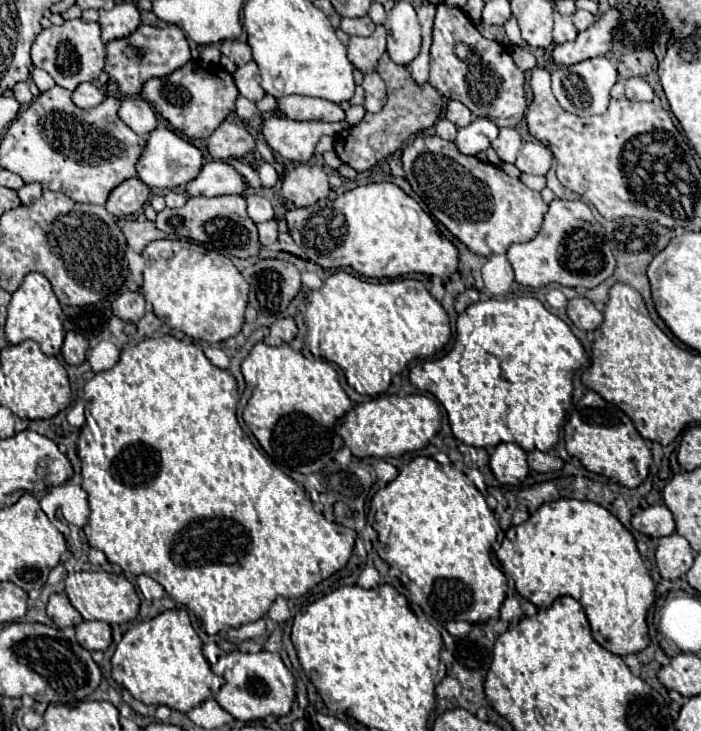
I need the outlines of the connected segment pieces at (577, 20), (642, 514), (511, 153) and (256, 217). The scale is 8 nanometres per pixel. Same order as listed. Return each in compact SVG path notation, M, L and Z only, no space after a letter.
M577 10L575 14L573 14L573 24L575 24L575 28L581 32L581 30L587 30L589 26L593 26L593 22L595 22L595 16L591 14L591 12L587 12L587 10Z
M655 504L645 510L639 510L631 518L631 526L649 538L661 538L675 532L675 520L667 506Z
M501 128L497 140L493 140L491 146L493 146L493 150L497 152L497 156L499 156L503 162L515 162L517 154L521 152L523 140L521 140L521 136L517 134L517 130L513 130L513 128Z
M249 194L247 196L247 214L251 216L253 222L267 222L267 220L275 218L273 204L259 194Z

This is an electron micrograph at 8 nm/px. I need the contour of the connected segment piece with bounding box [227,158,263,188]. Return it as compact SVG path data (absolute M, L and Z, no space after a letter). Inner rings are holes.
M229 158L227 162L229 162L231 166L235 166L235 168L241 172L241 176L243 176L253 188L263 188L263 186L261 186L261 180L259 180L259 174L257 174L249 164L243 164L241 160L231 160L231 158Z

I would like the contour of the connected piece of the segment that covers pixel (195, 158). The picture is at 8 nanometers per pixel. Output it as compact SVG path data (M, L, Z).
M157 126L151 136L147 138L147 146L143 150L141 160L137 162L137 176L151 188L181 188L185 182L197 178L203 166L203 152L187 142L185 138L177 136L167 126Z

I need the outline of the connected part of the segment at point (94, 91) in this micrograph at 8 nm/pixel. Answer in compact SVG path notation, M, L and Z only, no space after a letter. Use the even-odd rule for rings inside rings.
M83 82L73 92L73 104L79 108L93 108L105 100L105 90L95 86L93 82Z

